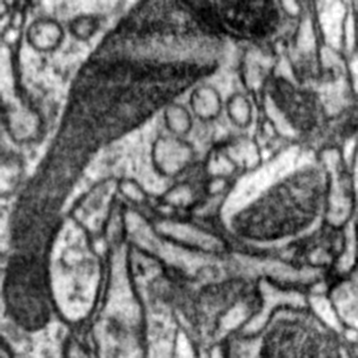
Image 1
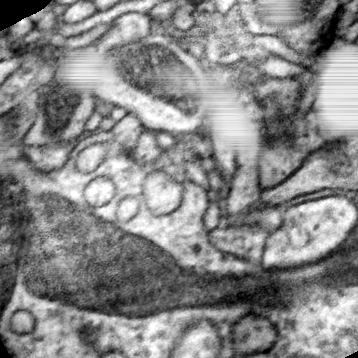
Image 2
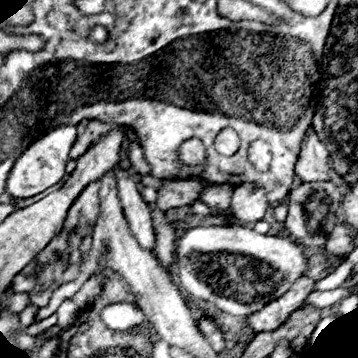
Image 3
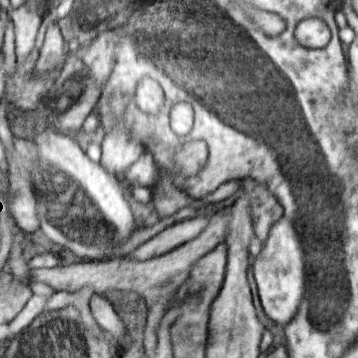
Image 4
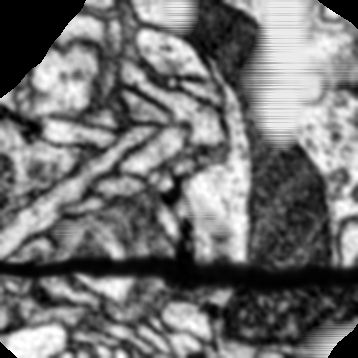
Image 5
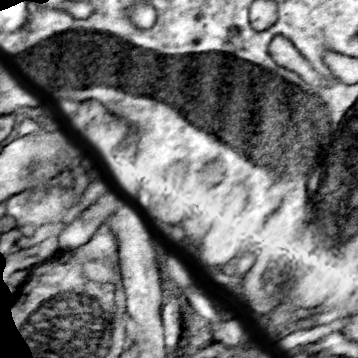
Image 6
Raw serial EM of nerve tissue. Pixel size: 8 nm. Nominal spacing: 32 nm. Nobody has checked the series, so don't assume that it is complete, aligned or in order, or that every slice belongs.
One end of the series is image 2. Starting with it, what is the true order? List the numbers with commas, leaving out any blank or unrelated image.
2, 1, 4, 3, 6, 5

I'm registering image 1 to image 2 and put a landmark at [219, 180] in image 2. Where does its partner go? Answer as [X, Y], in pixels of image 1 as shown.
[159, 214]

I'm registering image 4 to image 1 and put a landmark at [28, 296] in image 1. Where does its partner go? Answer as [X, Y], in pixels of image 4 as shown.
[327, 299]

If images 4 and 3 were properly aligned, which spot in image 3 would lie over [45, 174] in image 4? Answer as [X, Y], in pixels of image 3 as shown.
[273, 278]

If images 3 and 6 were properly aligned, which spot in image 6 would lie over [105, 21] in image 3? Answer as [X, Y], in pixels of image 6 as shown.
[157, 5]

